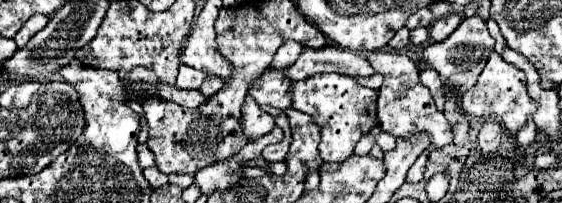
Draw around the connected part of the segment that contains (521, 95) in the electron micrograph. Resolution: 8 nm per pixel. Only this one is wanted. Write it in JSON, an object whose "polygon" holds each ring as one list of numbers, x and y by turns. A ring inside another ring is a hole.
{"polygon":[[491,51,485,69,481,71,475,87,463,93,461,109,465,115,471,117,493,117,497,119,509,133,517,133,521,127,527,125,527,117,537,111,537,101,527,95,525,75,515,65,503,61,497,51]]}

